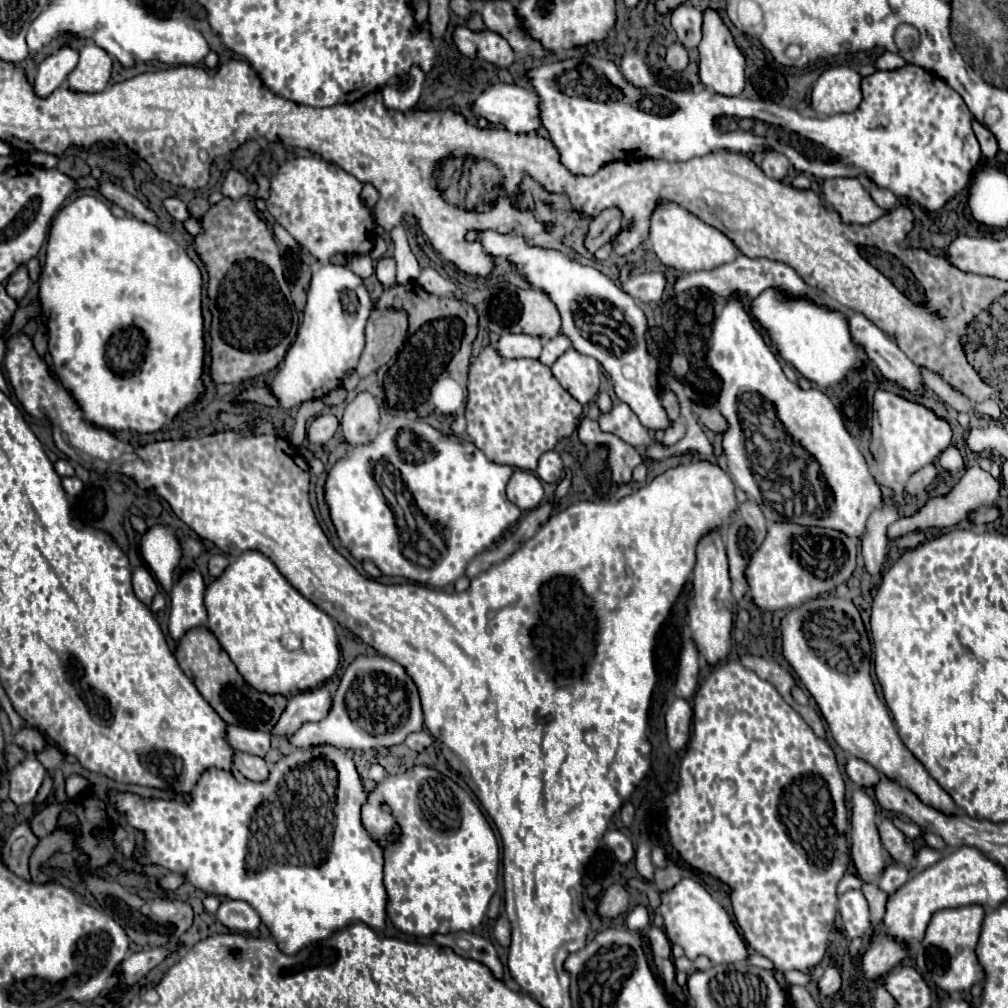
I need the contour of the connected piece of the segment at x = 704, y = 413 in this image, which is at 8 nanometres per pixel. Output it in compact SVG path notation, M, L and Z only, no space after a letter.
M692 404L692 414L696 414L698 416L698 420L706 426L706 428L710 428L710 430L714 430L714 432L724 432L726 430L726 420L724 420L724 416L716 410L716 406L702 406L702 404Z

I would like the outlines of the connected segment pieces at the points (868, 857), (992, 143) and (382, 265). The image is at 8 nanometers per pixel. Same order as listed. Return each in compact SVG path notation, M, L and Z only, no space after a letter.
M856 788L852 792L852 860L860 880L876 882L884 870L882 844L876 830L876 806L872 798Z
M974 120L974 134L976 134L976 138L978 138L978 142L980 142L980 148L982 148L982 154L986 156L986 158L994 158L996 156L996 152L998 152L998 142L996 142L996 138L994 138L994 134L986 128L986 126L982 126L980 122L976 122Z
M390 256L378 260L376 278L384 290L388 290L388 288L392 288L392 284L396 284L396 262Z

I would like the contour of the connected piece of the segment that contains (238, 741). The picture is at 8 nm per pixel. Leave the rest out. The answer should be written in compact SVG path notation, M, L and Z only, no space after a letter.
M228 726L228 742L234 750L248 752L254 756L266 756L270 750L270 734L260 730L248 730L240 726Z

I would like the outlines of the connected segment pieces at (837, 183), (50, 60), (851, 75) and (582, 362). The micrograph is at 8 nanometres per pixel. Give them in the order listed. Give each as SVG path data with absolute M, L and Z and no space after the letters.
M830 178L822 182L826 202L840 214L844 224L870 224L884 210L876 206L872 196L862 188L858 178Z
M68 44L60 46L56 52L46 56L38 64L38 74L34 80L36 94L48 96L50 92L54 92L68 78L72 68L76 68L76 60L78 60L78 50L70 48Z
M836 66L826 70L812 88L812 108L820 116L854 112L862 100L860 90L862 76L848 68Z
M568 348L568 352L552 364L552 374L580 404L588 404L598 394L600 362L576 352L574 348Z

